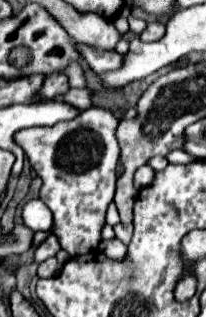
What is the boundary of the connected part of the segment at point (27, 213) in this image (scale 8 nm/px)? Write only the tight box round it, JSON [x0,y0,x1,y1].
[23,198,53,230]

